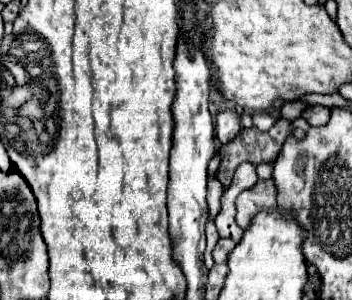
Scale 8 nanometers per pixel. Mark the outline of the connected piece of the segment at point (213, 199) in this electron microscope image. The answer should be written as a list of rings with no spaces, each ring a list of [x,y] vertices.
[[[210,176],[208,178],[208,194],[206,194],[206,204],[208,204],[208,218],[214,220],[220,212],[220,198],[222,198],[222,184]]]

